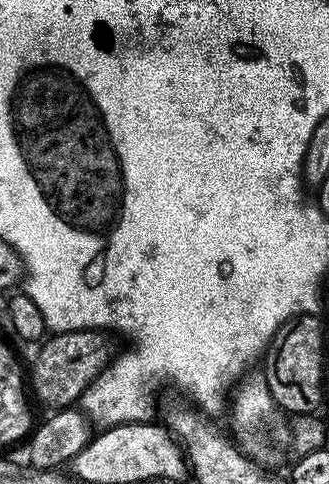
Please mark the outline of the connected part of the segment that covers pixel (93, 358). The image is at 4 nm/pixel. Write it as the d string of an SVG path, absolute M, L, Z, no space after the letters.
M81 329L47 336L37 346L34 366L28 369L28 385L33 396L47 405L47 410L69 409L81 402L82 394L115 356L116 348L110 342L111 334L101 329Z

